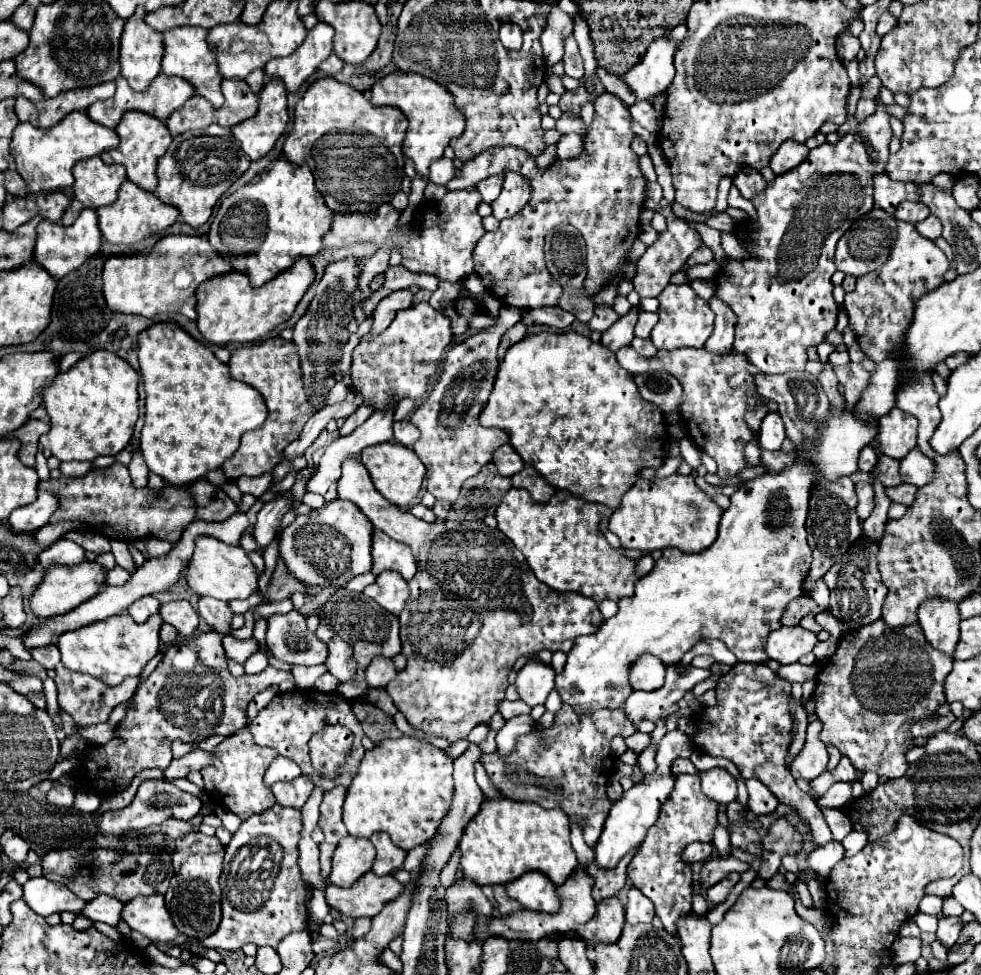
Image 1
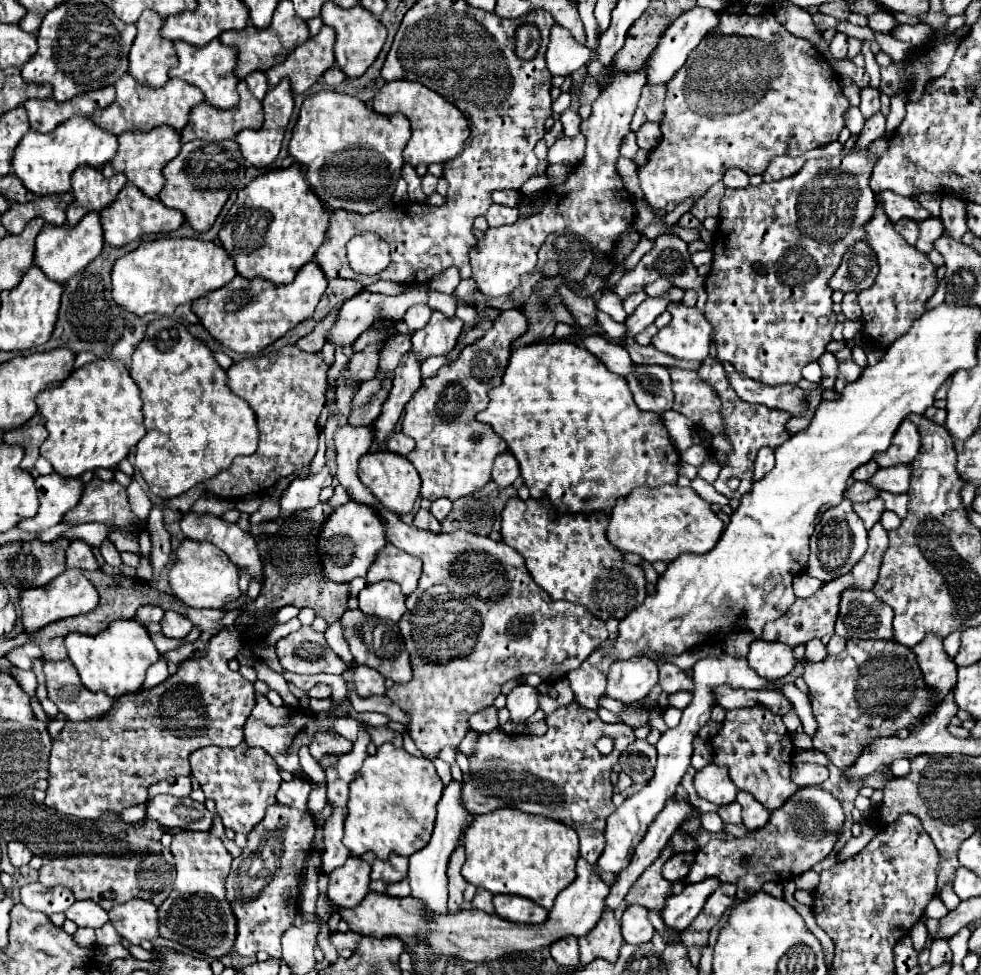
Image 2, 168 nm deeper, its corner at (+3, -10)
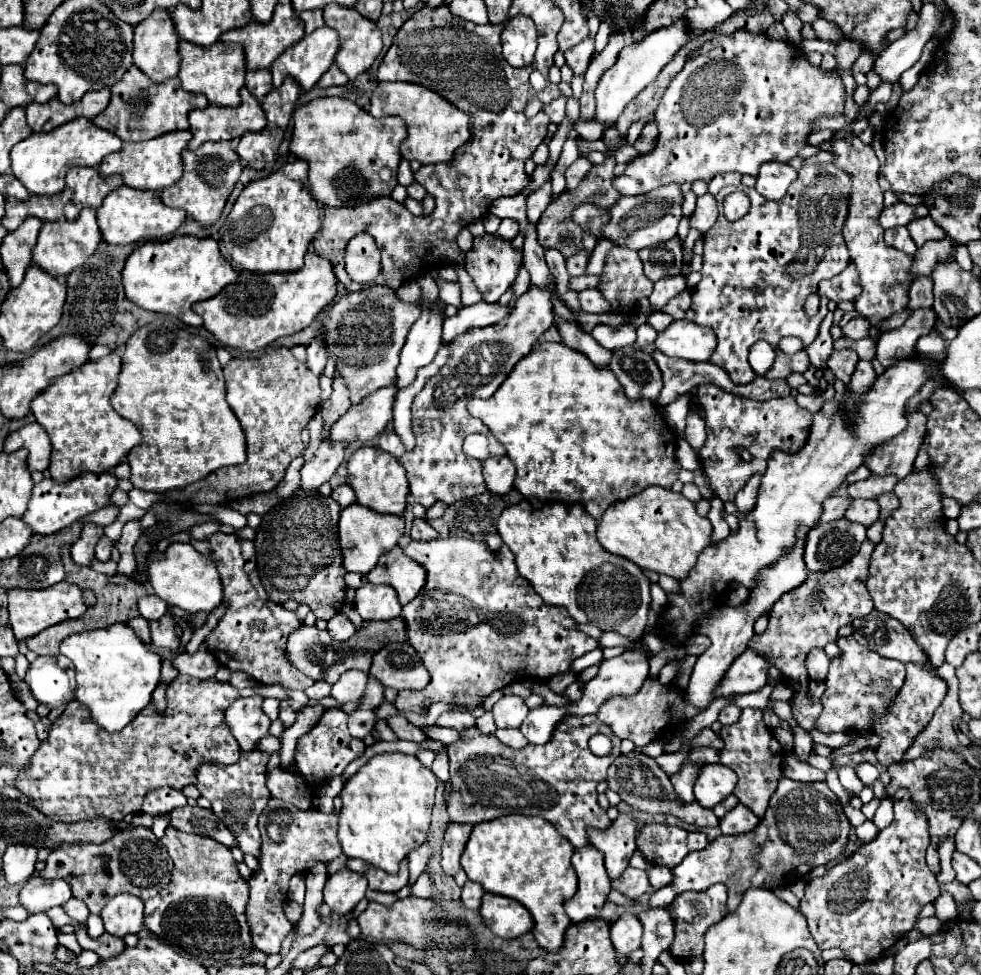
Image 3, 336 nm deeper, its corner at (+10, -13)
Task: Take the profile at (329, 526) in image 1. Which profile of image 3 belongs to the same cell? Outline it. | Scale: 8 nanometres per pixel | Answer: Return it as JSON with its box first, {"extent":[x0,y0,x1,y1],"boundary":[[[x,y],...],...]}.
{"extent":[338,503,404,575],"boundary":[[[358,503],[342,509],[338,521],[338,537],[340,537],[344,569],[366,575],[370,569],[374,569],[378,557],[390,551],[398,543],[402,533],[404,533],[404,519],[398,515],[378,515],[376,511],[360,507]]]}

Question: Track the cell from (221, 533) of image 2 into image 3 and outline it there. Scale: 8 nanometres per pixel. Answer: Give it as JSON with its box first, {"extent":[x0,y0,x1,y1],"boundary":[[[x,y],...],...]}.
{"extent":[190,531,314,691],"boundary":[[[218,531],[204,541],[190,539],[190,545],[196,551],[208,555],[216,563],[224,585],[224,599],[230,601],[226,615],[220,619],[216,629],[206,637],[208,651],[228,669],[244,671],[258,683],[282,685],[284,689],[300,691],[310,687],[314,679],[306,677],[300,671],[294,671],[294,667],[284,657],[288,635],[302,623],[298,621],[296,613],[286,611],[282,605],[270,603],[256,571],[254,543],[248,539],[240,539],[236,533],[226,535]]]}

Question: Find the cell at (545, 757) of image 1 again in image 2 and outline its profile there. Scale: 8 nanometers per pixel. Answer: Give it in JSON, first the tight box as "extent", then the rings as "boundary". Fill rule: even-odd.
{"extent":[461,702,635,864],"boundary":[[[571,702],[567,706],[557,708],[553,714],[547,716],[547,734],[545,736],[529,736],[529,734],[507,734],[503,730],[493,730],[487,734],[479,734],[479,740],[475,744],[473,754],[469,756],[469,772],[471,778],[463,784],[461,790],[461,804],[471,816],[481,816],[487,812],[493,812],[497,808],[517,808],[527,814],[541,814],[553,820],[559,820],[579,834],[581,842],[581,856],[589,864],[597,864],[597,858],[603,852],[605,846],[605,822],[609,814],[615,810],[611,796],[611,770],[613,764],[619,760],[621,752],[635,740],[633,728],[625,724],[605,724],[593,710],[581,708],[577,702]],[[601,736],[611,736],[615,740],[615,750],[609,756],[599,754],[595,748],[595,742]]]}

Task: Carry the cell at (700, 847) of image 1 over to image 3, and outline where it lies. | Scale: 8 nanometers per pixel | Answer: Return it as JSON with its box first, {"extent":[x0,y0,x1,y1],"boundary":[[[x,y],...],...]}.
{"extent":[648,865,672,889],"boundary":[[[654,865],[648,871],[648,879],[650,879],[650,885],[654,889],[662,889],[668,883],[672,883],[672,869],[666,865]]]}

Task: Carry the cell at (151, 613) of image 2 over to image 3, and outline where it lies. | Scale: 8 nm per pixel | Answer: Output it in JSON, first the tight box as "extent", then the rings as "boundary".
{"extent":[138,595,168,621],"boundary":[[[146,595],[138,601],[138,611],[144,619],[150,621],[150,619],[160,619],[168,611],[168,605],[156,595]]]}

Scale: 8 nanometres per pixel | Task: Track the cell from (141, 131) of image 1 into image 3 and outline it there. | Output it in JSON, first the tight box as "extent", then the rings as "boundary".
{"extent":[99,131,190,191],"boundary":[[[174,131],[166,133],[148,141],[138,143],[124,143],[118,153],[108,155],[99,167],[102,177],[108,177],[112,173],[122,175],[124,183],[132,189],[144,189],[144,191],[162,191],[178,181],[182,175],[182,159],[180,153],[186,149],[186,143],[190,141],[190,131]]]}

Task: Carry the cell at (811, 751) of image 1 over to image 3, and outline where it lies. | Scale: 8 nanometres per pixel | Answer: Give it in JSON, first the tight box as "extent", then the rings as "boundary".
{"extent":[782,757,826,783],"boundary":[[[792,757],[784,759],[782,773],[784,773],[784,777],[790,777],[790,779],[800,781],[800,783],[814,783],[814,781],[824,781],[826,779],[824,771],[820,771],[816,767],[810,767],[804,761],[796,761]]]}

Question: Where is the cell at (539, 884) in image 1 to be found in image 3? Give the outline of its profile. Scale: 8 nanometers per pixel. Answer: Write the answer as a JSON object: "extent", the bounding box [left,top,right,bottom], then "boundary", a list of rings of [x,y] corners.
{"extent":[480,893,534,939],"boundary":[[[484,893],[480,917],[502,939],[514,939],[534,929],[534,919],[530,919],[526,907],[494,893]]]}

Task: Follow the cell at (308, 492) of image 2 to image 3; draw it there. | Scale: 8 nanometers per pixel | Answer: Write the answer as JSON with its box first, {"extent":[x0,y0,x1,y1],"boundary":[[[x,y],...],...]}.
{"extent":[300,441,346,491],"boundary":[[[324,441],[320,445],[320,449],[316,451],[316,455],[304,463],[302,471],[300,471],[300,491],[314,491],[318,489],[322,483],[326,483],[334,471],[338,469],[338,465],[344,461],[344,449],[346,443],[328,443]]]}

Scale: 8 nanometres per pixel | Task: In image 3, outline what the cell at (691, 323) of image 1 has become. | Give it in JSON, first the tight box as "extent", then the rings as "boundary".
{"extent":[654,319,716,361],"boundary":[[[682,319],[670,323],[658,335],[654,347],[670,357],[680,357],[688,361],[708,361],[716,347],[716,335],[708,327],[700,327],[694,321]]]}

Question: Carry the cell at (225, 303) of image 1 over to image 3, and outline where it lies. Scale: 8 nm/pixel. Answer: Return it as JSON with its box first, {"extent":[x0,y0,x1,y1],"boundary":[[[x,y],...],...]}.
{"extent":[194,253,336,351],"boundary":[[[308,253],[304,267],[294,275],[286,273],[248,273],[242,271],[238,279],[226,285],[208,301],[194,303],[194,311],[204,319],[204,327],[228,349],[260,351],[274,339],[292,335],[312,323],[312,319],[334,299],[336,277],[332,265]]]}

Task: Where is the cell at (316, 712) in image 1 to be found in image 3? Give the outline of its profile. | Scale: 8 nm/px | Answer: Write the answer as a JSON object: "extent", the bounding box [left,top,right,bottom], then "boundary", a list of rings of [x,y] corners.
{"extent":[226,695,270,751],"boundary":[[[260,695],[240,697],[226,709],[226,721],[242,751],[256,749],[258,741],[270,733],[270,717],[262,711]]]}

